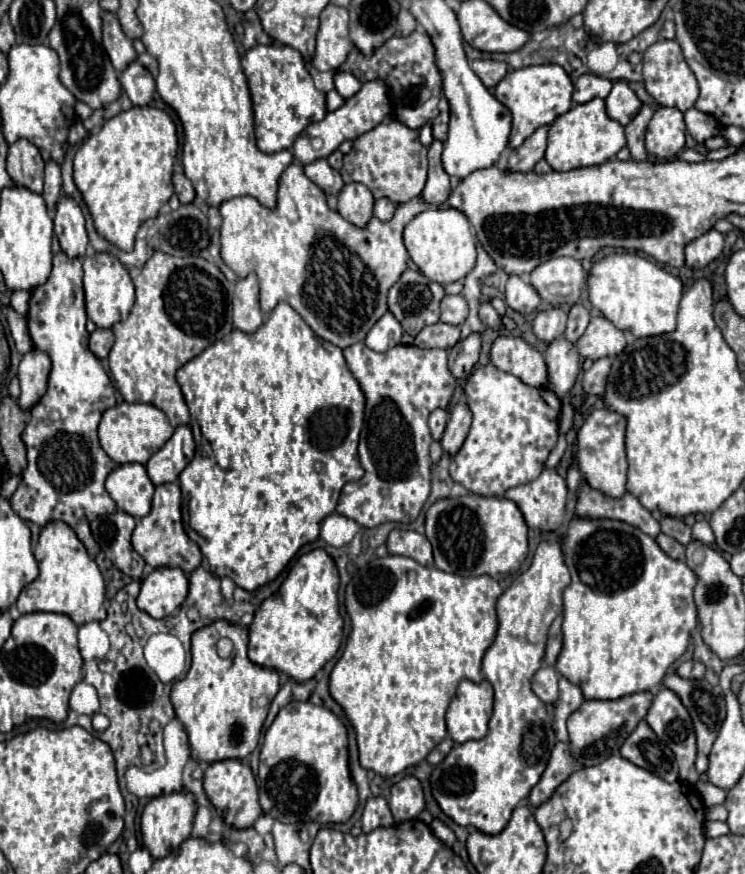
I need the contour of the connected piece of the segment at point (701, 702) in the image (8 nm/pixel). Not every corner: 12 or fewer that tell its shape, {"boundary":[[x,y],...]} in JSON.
{"boundary":[[675,671],[663,685],[693,719],[695,767],[707,771],[711,745],[725,719],[725,699],[705,679]]}

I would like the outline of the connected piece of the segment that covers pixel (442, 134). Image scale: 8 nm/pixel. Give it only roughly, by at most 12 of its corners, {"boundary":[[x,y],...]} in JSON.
{"boundary":[[439,113],[433,121],[433,137],[445,141],[449,113]]}

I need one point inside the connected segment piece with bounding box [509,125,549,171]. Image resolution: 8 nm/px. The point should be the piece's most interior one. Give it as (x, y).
(524, 157)

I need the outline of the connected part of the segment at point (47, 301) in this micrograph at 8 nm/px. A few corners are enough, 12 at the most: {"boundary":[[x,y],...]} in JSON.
{"boundary":[[63,251],[27,323],[49,389],[11,505],[67,523],[113,513],[97,439],[115,391],[89,351],[83,267]]}

